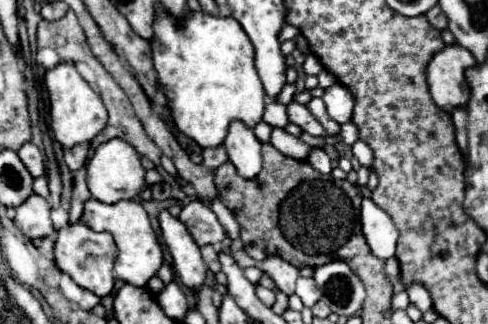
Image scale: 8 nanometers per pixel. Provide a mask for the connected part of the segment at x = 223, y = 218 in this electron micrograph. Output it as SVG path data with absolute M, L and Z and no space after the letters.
M215 197L215 199L211 199L209 207L211 207L211 209L213 209L213 213L219 217L221 225L227 229L227 235L229 235L229 239L231 239L231 241L239 239L239 223L235 221L233 213L231 213L231 211L229 211L229 209L223 205L223 201L221 201L219 197Z

